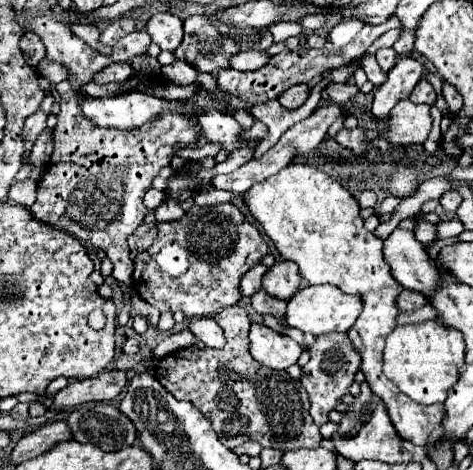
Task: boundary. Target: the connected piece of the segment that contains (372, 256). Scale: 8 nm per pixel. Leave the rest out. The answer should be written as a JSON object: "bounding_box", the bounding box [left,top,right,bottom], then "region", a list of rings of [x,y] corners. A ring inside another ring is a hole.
{"bounding_box":[244,163,445,447],"region":[[[290,163],[278,175],[272,175],[270,179],[250,187],[250,191],[244,193],[244,203],[248,205],[248,209],[254,215],[254,219],[264,227],[266,235],[272,239],[272,243],[280,251],[282,259],[296,261],[298,267],[300,267],[300,275],[310,285],[330,283],[330,285],[336,285],[344,293],[360,293],[360,297],[364,301],[364,311],[358,317],[358,321],[354,323],[354,327],[348,331],[348,337],[354,343],[354,347],[360,351],[360,355],[362,355],[362,371],[366,375],[366,381],[368,381],[370,389],[376,395],[380,395],[380,399],[386,403],[390,419],[392,419],[398,435],[402,439],[406,439],[406,441],[410,441],[414,445],[422,445],[422,447],[432,445],[438,439],[442,439],[444,435],[442,428],[442,420],[445,416],[444,405],[420,405],[420,403],[414,403],[382,373],[384,339],[396,327],[396,313],[398,313],[396,297],[402,291],[402,285],[390,275],[390,267],[384,261],[384,255],[382,255],[382,245],[384,243],[378,237],[374,237],[374,233],[364,229],[362,217],[358,215],[358,211],[360,211],[358,201],[338,183],[338,179],[326,175],[324,171],[318,171],[316,167],[310,167],[310,165],[304,165],[304,163]]]}

